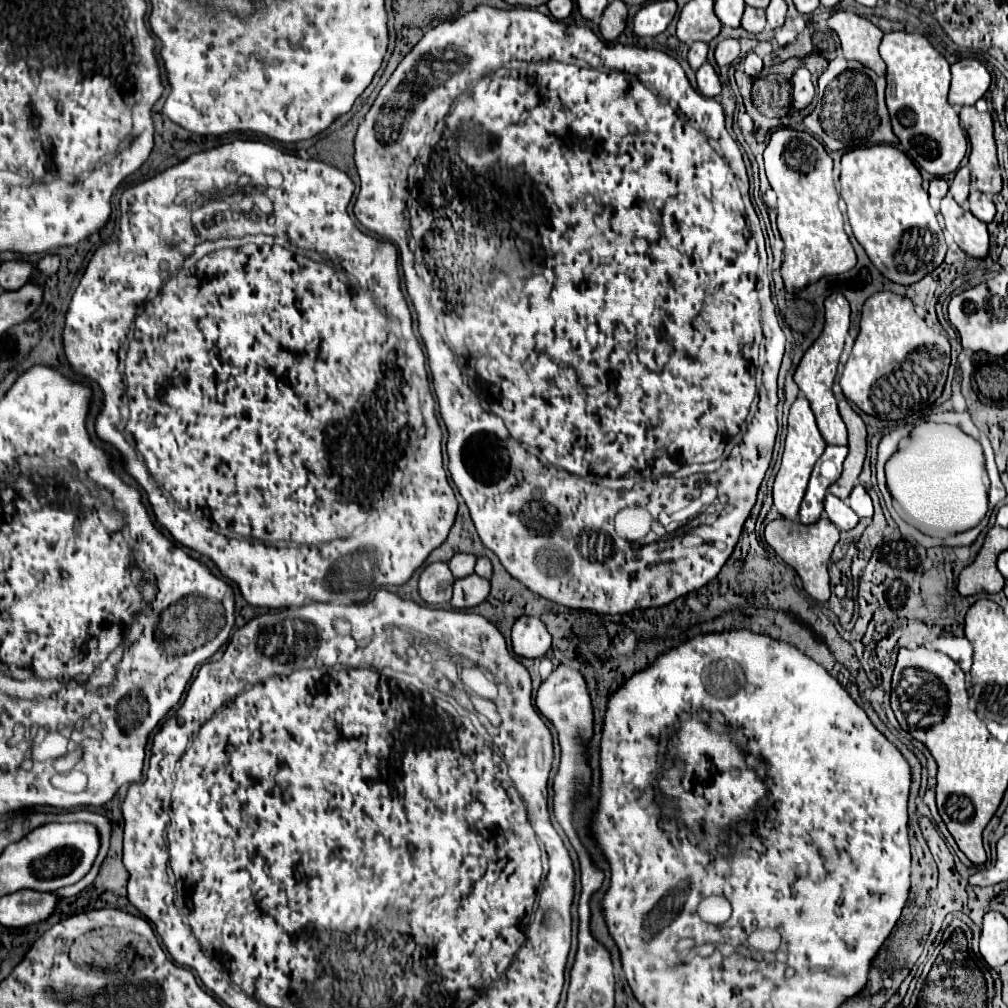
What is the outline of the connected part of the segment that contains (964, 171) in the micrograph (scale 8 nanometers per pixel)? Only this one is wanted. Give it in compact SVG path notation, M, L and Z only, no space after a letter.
M963 166L963 168L957 170L955 178L951 180L949 192L955 198L955 202L959 202L961 206L967 204L967 196L969 196L969 168L967 166Z

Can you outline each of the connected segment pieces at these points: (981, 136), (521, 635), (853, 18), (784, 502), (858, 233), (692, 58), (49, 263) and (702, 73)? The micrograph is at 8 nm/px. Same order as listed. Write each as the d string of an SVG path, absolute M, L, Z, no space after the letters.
M975 106L961 108L961 122L967 126L971 154L971 186L983 194L1001 192L1001 170L997 160L997 146L993 138L993 120L989 112L977 112Z
M521 616L513 624L511 644L517 656L535 660L543 658L545 652L551 648L551 634L547 632L547 626L539 618Z
M837 10L829 18L829 28L837 32L847 60L857 60L863 66L885 76L885 62L879 56L879 42L883 32L871 24L867 18L861 18L853 12Z
M803 394L797 396L795 404L789 410L789 428L787 428L787 438L785 438L785 450L783 450L783 458L781 458L781 468L775 476L775 484L773 484L773 504L777 508L777 512L787 518L787 520L795 520L799 514L799 506L801 500L805 496L807 490L807 482L811 476L811 470L815 466L815 462L819 460L819 456L823 454L823 450L827 448L825 440L821 438L813 410L807 402L807 398Z
M875 144L845 152L841 158L841 186L853 234L885 278L909 286L943 262L947 246L943 246L943 234L923 188L923 178L901 150Z
M695 42L689 48L689 64L691 64L691 68L697 70L705 60L707 60L707 44L705 42Z
M47 254L37 264L37 270L43 274L55 274L57 268L59 268L59 256L57 254Z
M705 62L705 64L695 72L695 76L697 76L697 86L699 86L699 90L701 90L703 96L713 98L713 96L717 96L717 94L721 92L719 76L717 76L717 72L713 70L713 66L711 66L709 62Z

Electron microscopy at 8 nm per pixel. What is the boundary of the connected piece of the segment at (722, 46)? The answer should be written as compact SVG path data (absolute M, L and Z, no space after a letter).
M727 38L721 40L717 50L715 50L715 60L719 66L729 66L737 60L739 56L739 40L737 38Z

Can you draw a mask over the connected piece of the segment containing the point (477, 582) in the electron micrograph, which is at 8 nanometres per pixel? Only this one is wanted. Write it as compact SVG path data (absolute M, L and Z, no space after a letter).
M469 574L455 582L451 606L457 610L473 608L489 596L489 580L479 574Z

